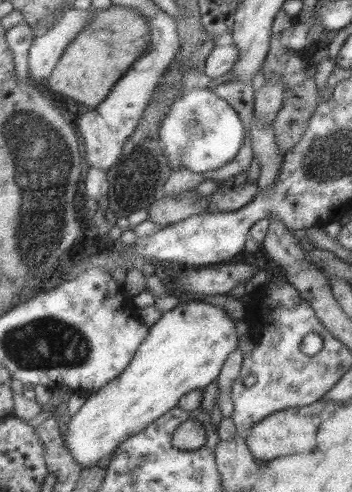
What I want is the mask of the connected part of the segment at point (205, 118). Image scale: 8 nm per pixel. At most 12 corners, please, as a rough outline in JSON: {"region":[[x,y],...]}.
{"region":[[209,87],[174,100],[158,132],[171,172],[198,179],[244,127]]}

